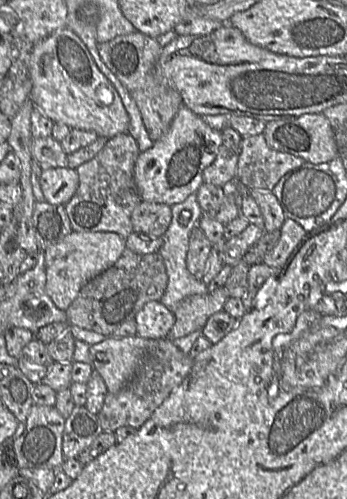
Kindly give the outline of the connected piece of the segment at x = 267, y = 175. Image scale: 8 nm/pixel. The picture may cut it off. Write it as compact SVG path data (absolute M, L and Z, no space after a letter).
M263 134L243 137L235 181L249 191L272 191L286 173L307 163L300 157L272 149Z

